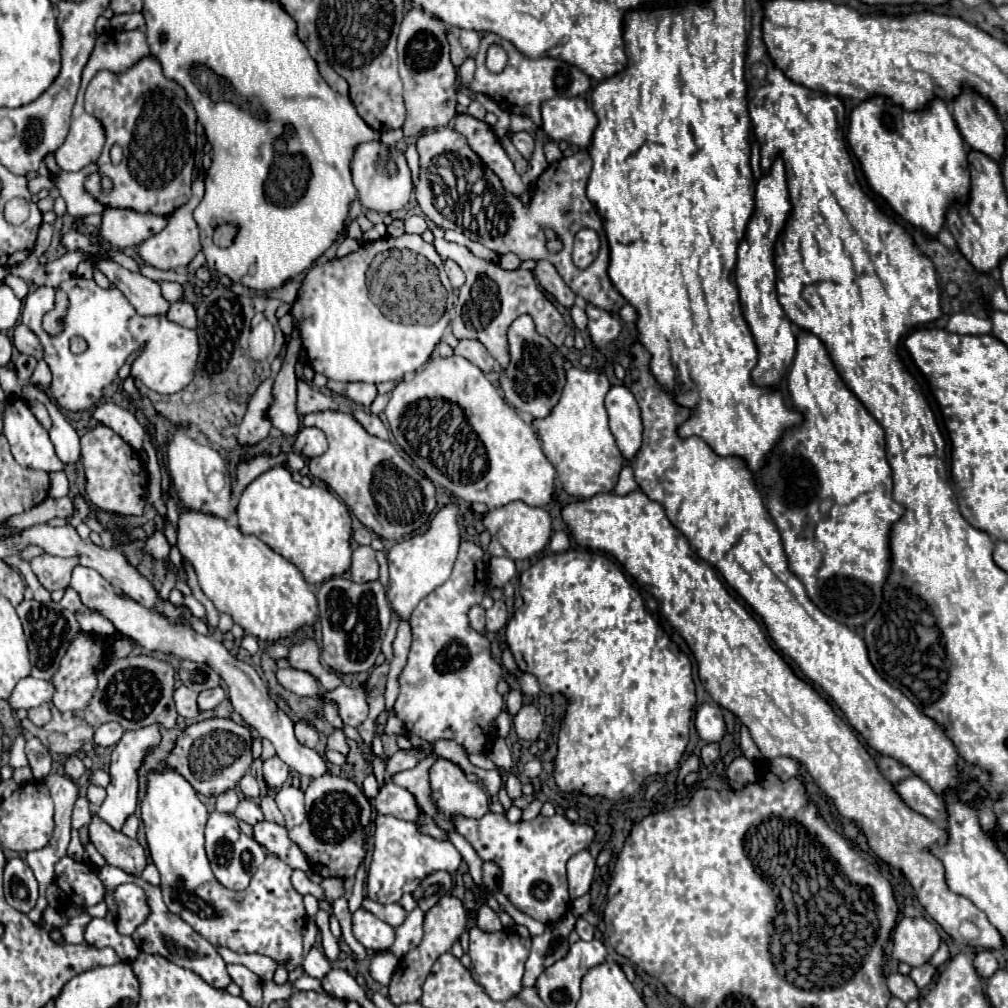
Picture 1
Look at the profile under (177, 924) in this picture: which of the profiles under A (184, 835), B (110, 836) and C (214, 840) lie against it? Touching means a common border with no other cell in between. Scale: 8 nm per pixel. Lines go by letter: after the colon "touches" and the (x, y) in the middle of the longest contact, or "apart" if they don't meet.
A: touches (182, 919)
B: touches (122, 870)
C: apart

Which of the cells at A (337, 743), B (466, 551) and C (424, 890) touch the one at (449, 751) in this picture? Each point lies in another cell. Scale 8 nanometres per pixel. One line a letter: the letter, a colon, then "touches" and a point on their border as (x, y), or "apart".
A: apart
B: touches (454, 742)
C: apart

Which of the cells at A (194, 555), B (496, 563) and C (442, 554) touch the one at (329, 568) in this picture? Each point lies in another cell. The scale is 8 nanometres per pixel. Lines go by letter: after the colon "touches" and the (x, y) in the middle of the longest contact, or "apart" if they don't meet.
A: touches (277, 553)
B: apart
C: apart

